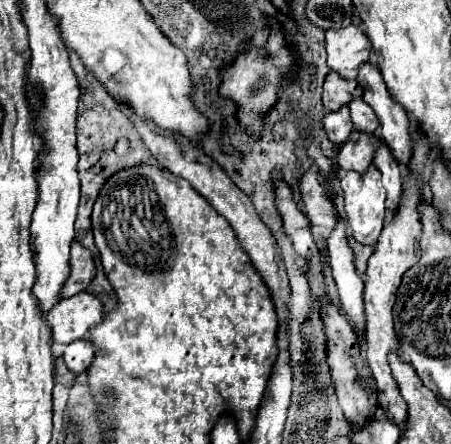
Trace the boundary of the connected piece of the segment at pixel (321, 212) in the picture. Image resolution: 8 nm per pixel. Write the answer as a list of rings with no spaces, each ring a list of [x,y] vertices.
[[[309,169],[301,177],[299,189],[301,189],[301,201],[305,205],[305,213],[311,221],[311,225],[325,227],[327,231],[335,229],[337,219],[339,219],[339,209],[337,209],[337,203],[333,201],[333,197],[319,183],[317,169]]]

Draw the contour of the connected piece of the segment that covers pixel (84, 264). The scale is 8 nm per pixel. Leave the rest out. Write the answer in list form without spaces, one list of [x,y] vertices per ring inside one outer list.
[[[73,241],[71,245],[71,277],[61,291],[63,297],[73,297],[75,293],[81,293],[89,287],[89,283],[95,277],[95,261],[93,253],[85,249],[79,241]]]

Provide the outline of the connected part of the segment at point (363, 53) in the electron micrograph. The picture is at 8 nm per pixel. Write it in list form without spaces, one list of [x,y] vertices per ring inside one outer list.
[[[357,25],[327,31],[327,65],[345,79],[355,79],[359,67],[371,61],[371,41]]]

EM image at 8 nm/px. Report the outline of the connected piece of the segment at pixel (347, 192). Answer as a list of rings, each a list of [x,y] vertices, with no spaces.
[[[371,165],[369,171],[363,175],[347,171],[345,175],[341,175],[339,185],[343,189],[345,215],[347,215],[347,223],[351,225],[351,235],[361,245],[375,245],[377,237],[383,229],[383,223],[385,223],[385,189],[381,185],[379,169],[375,165]]]

